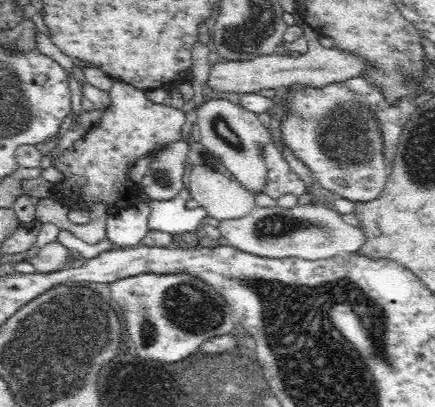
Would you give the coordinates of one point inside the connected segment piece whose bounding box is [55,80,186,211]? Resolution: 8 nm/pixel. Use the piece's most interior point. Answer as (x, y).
(133, 126)

